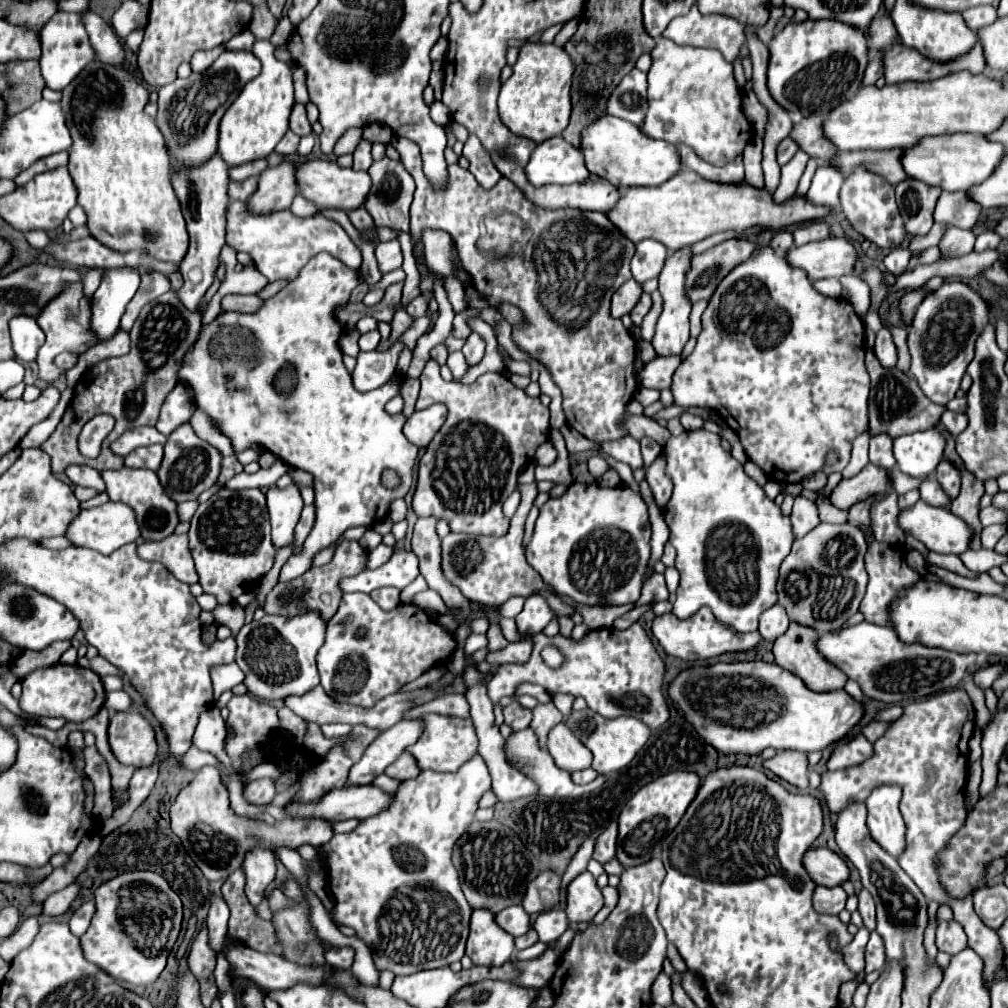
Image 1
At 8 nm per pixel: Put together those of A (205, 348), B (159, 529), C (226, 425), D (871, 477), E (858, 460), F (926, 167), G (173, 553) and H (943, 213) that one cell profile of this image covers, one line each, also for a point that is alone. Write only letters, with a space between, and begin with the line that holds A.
A C
B
D
E
F
G
H

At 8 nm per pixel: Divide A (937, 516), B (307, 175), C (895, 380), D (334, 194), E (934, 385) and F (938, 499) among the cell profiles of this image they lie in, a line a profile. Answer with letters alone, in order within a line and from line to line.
A
B D
C
E
F

